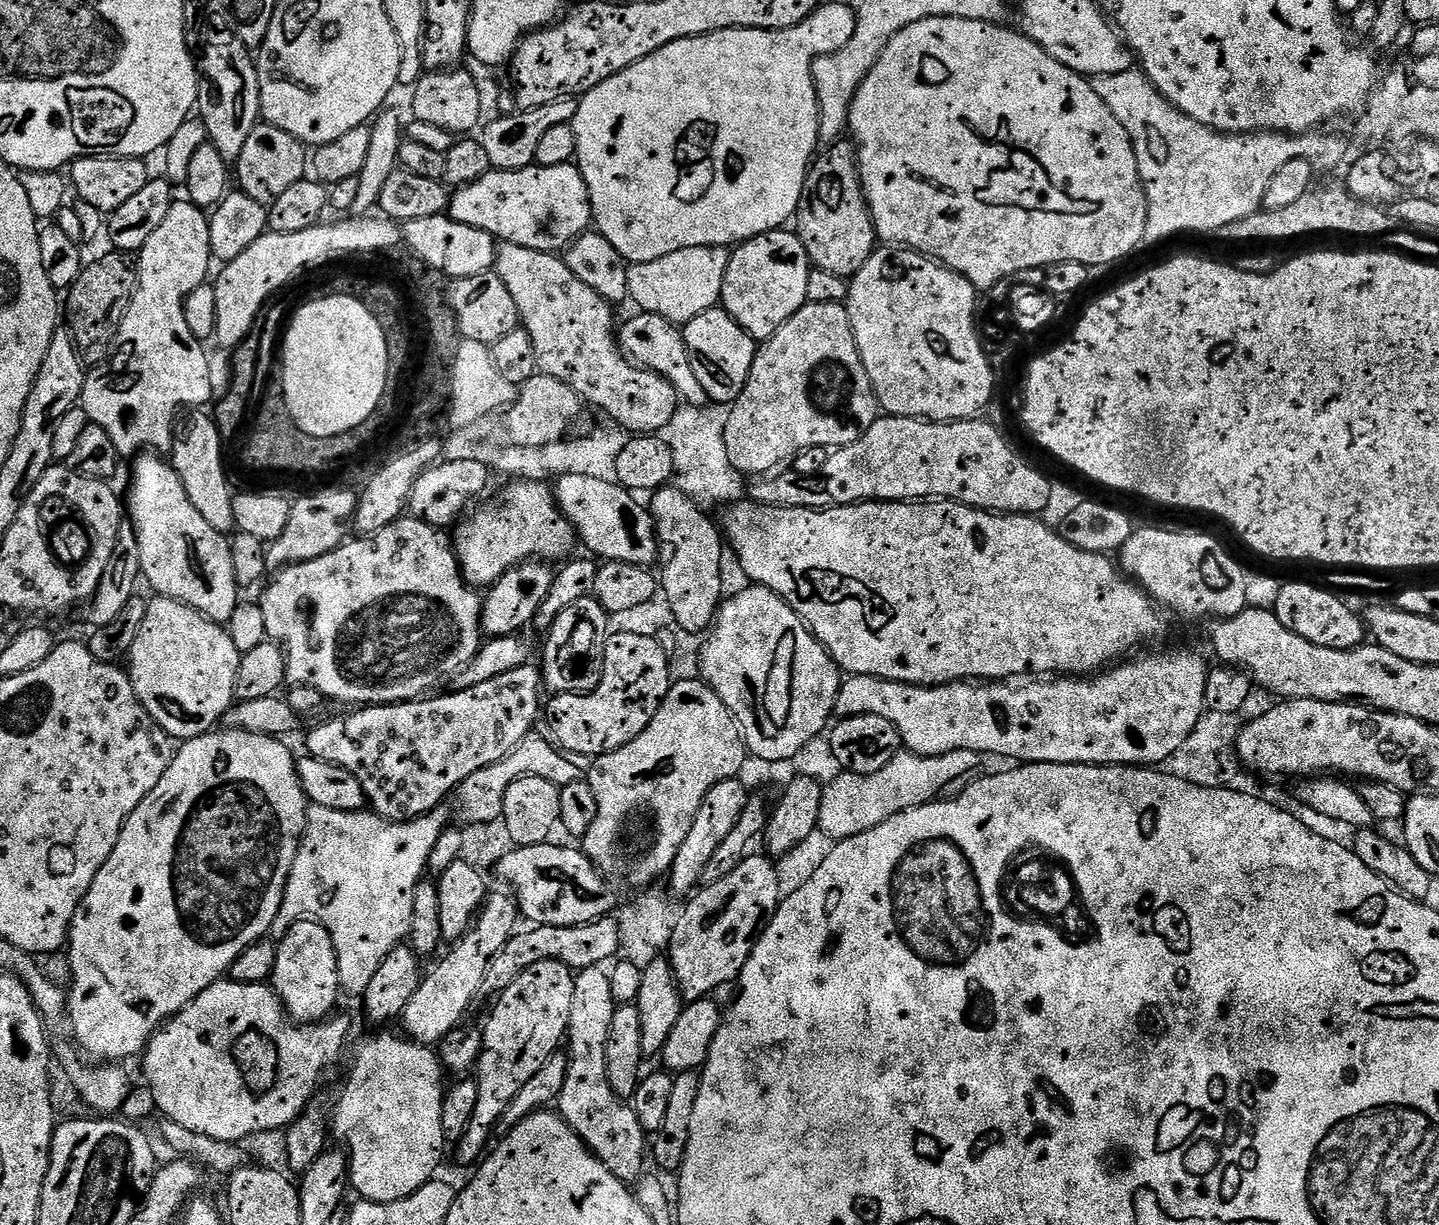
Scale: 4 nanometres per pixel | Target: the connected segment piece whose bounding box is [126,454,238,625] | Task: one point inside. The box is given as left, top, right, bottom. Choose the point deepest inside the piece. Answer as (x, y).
(183, 558)

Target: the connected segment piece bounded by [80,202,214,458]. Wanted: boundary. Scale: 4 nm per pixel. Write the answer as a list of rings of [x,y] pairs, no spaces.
[[[174,202],[170,206],[170,214],[166,214],[162,226],[158,226],[158,230],[150,234],[146,246],[140,248],[136,293],[132,295],[130,306],[120,323],[114,351],[103,364],[95,365],[84,377],[80,404],[86,410],[89,421],[102,426],[102,430],[110,434],[114,446],[124,458],[141,450],[171,449],[174,421],[178,413],[181,410],[199,409],[208,399],[213,399],[212,368],[204,353],[205,345],[190,334],[184,313],[186,298],[198,290],[198,286],[206,283],[209,279],[208,267],[214,264],[208,225],[210,216],[194,203],[183,203]]]

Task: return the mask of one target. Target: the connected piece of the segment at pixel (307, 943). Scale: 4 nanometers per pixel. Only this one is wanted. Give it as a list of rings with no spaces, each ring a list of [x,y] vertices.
[[[297,920],[291,930],[276,944],[274,974],[270,981],[284,1009],[301,1025],[319,1024],[331,1017],[336,999],[341,999],[340,971],[334,942],[330,934],[318,922]]]

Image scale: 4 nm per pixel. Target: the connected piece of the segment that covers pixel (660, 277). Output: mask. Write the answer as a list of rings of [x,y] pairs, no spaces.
[[[690,246],[686,250],[674,250],[674,254],[666,254],[666,258],[654,258],[654,262],[628,264],[631,303],[636,303],[641,313],[661,316],[671,324],[689,324],[698,314],[720,304],[729,255],[728,248]]]

